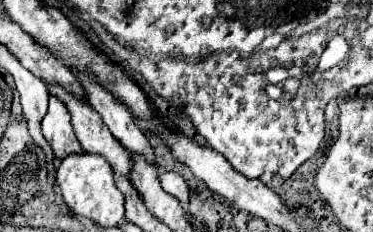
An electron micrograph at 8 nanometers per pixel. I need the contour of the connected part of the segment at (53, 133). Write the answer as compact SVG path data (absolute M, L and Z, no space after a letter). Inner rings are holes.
M55 96L49 98L49 110L43 118L43 136L51 144L51 150L55 152L55 158L63 160L69 154L81 154L83 148L71 128L71 116Z

